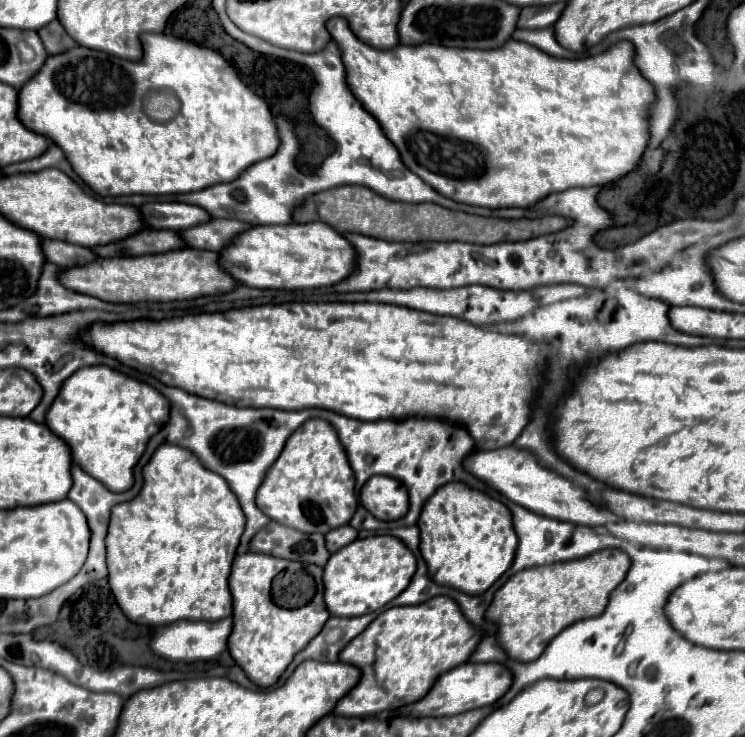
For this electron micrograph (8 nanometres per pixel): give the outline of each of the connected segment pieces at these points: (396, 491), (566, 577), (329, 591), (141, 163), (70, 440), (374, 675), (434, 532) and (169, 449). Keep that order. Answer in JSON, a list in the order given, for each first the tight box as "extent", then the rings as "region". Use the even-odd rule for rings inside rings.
[{"extent":[360,475,408,521],"region":[[[374,475],[360,489],[360,503],[380,521],[394,521],[408,513],[406,487],[386,475]]]},{"extent":[486,549,630,661],"region":[[[620,549],[596,551],[588,557],[554,563],[534,569],[524,569],[512,575],[496,593],[486,611],[486,619],[496,623],[498,645],[514,661],[534,661],[542,655],[550,639],[554,639],[568,625],[598,617],[606,605],[612,589],[616,589],[630,569],[630,557]]]},{"extent":[324,535,416,617],"region":[[[390,535],[356,539],[330,555],[324,565],[324,603],[338,617],[358,617],[378,611],[408,587],[414,571],[416,559],[400,539]]]},{"extent":[18,33,278,197],"region":[[[144,33],[140,35],[140,41],[142,41],[142,59],[140,61],[128,61],[128,59],[120,59],[120,57],[114,57],[114,55],[108,55],[108,53],[100,53],[100,51],[94,51],[94,49],[88,49],[88,47],[72,47],[60,55],[50,55],[46,59],[46,63],[40,67],[40,71],[22,85],[20,93],[18,93],[18,117],[22,119],[24,127],[30,129],[30,131],[36,131],[36,133],[42,133],[44,137],[48,137],[50,141],[54,141],[56,145],[62,147],[68,163],[72,165],[74,173],[98,195],[106,197],[106,195],[134,195],[134,193],[140,193],[140,195],[174,195],[174,193],[192,193],[192,191],[200,191],[208,185],[216,185],[216,183],[224,183],[224,181],[232,181],[236,179],[246,167],[250,167],[252,163],[260,161],[260,159],[266,159],[270,157],[272,153],[276,153],[278,149],[278,137],[276,137],[276,125],[274,125],[274,117],[268,109],[268,105],[254,93],[250,91],[238,77],[236,69],[222,57],[218,55],[216,51],[208,49],[208,47],[198,47],[190,41],[184,41],[184,39],[176,39],[176,37],[170,37],[170,35],[164,35],[164,33]],[[152,89],[172,89],[182,107],[180,107],[180,113],[168,121],[168,123],[156,123],[152,119],[146,117],[146,113],[142,111],[142,99],[148,91]]]},{"extent":[44,367,170,491],"region":[[[84,367],[62,383],[60,393],[48,409],[44,423],[70,447],[72,461],[80,463],[80,467],[84,467],[88,475],[100,479],[100,483],[104,483],[104,487],[108,487],[110,491],[126,491],[134,483],[132,467],[144,453],[148,439],[168,421],[168,409],[170,405],[166,397],[160,395],[154,387],[108,367]]]},{"extent":[332,597,482,717],"region":[[[432,597],[422,605],[390,607],[382,611],[372,621],[372,627],[368,627],[368,631],[364,631],[360,639],[352,639],[352,643],[344,647],[344,651],[340,653],[340,661],[360,669],[360,681],[336,703],[332,713],[342,717],[366,717],[382,711],[396,711],[408,703],[422,699],[442,673],[468,661],[480,637],[482,637],[480,631],[474,631],[474,627],[460,613],[458,603],[450,597]]]},{"extent":[418,483,518,595],"region":[[[446,483],[444,487],[440,487],[440,491],[436,491],[436,495],[432,495],[432,499],[428,499],[428,503],[424,505],[418,527],[420,553],[428,565],[428,575],[440,585],[448,585],[470,595],[482,595],[514,561],[518,539],[512,529],[510,509],[504,503],[488,497],[486,493],[468,489],[464,483]]]},{"extent":[106,445,244,625],"region":[[[160,445],[154,455],[150,457],[150,461],[144,465],[142,469],[142,477],[144,477],[144,485],[140,489],[140,493],[126,503],[120,503],[112,509],[112,517],[110,517],[110,525],[108,525],[108,535],[106,535],[106,565],[108,565],[108,581],[110,581],[110,589],[114,593],[114,599],[118,603],[118,607],[124,611],[124,615],[140,625],[170,625],[174,621],[180,619],[202,619],[202,621],[216,621],[216,619],[224,619],[230,617],[232,613],[232,599],[230,599],[230,591],[228,591],[228,575],[230,575],[230,565],[232,559],[236,555],[236,547],[240,543],[240,535],[244,531],[244,513],[240,509],[240,503],[236,499],[236,495],[232,493],[232,489],[228,487],[228,483],[208,471],[206,467],[202,467],[202,463],[196,459],[196,455],[192,455],[188,449],[184,447],[176,447],[176,445]]]}]

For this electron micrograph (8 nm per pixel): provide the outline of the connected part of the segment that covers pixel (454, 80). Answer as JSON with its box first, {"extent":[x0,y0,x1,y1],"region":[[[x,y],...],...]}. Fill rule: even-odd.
{"extent":[326,17,654,209],"region":[[[332,17],[326,23],[328,33],[332,35],[332,39],[338,43],[338,49],[342,53],[342,63],[346,67],[346,83],[352,91],[352,95],[370,109],[372,117],[380,123],[380,127],[384,129],[384,135],[394,143],[394,147],[398,149],[402,163],[416,173],[424,183],[428,183],[434,191],[438,191],[440,195],[458,201],[458,203],[466,203],[466,205],[480,205],[480,207],[488,207],[488,209],[500,209],[500,207],[532,207],[536,205],[540,199],[544,199],[550,193],[560,193],[566,191],[570,187],[592,187],[592,185],[606,185],[610,181],[616,181],[618,177],[630,173],[640,155],[646,149],[646,141],[648,141],[648,123],[646,123],[646,115],[648,115],[648,103],[654,101],[654,89],[652,85],[640,75],[640,71],[634,67],[634,47],[628,41],[620,41],[616,45],[612,45],[608,51],[594,55],[594,57],[584,57],[584,59],[556,59],[546,55],[544,51],[522,43],[522,41],[506,41],[502,47],[498,49],[450,49],[444,45],[396,45],[392,49],[374,49],[366,43],[362,43],[360,39],[356,39],[356,35],[350,31],[346,19],[340,17]]]}

